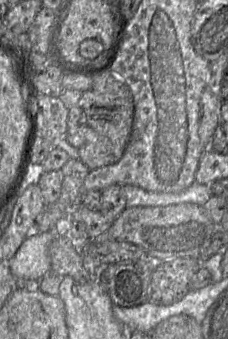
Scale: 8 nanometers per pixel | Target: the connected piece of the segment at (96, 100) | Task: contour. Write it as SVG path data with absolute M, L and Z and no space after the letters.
M108 67L93 77L92 87L84 91L78 103L69 108L67 141L79 151L79 159L94 170L118 162L129 142L134 98L130 87Z

